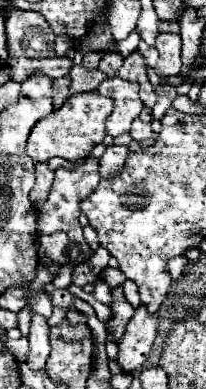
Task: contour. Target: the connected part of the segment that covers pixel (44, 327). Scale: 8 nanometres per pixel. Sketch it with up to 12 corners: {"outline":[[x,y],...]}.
{"outline":[[33,316],[27,364],[43,370],[49,356],[49,324]]}

